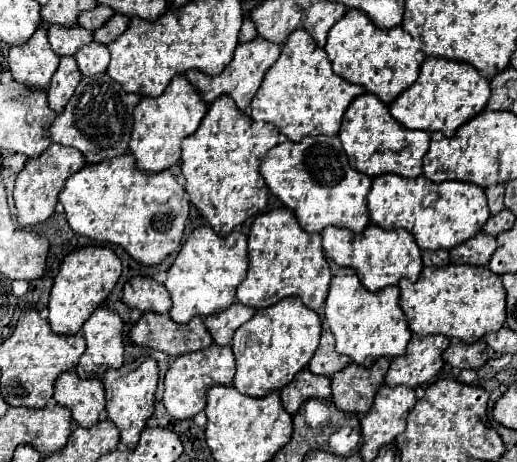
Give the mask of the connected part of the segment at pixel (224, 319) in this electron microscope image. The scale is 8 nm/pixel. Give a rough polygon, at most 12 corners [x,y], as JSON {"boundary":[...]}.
{"boundary":[[234,302],[204,320],[214,344],[228,346],[254,308]]}

